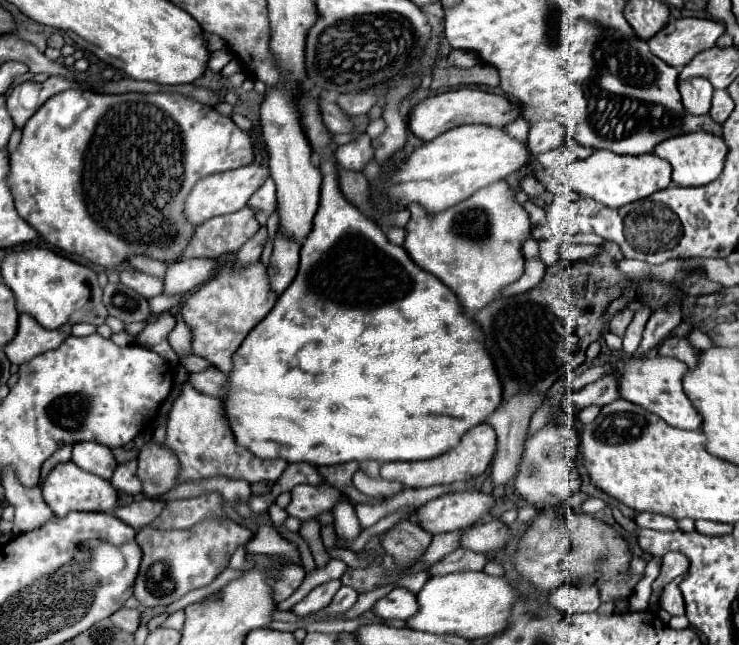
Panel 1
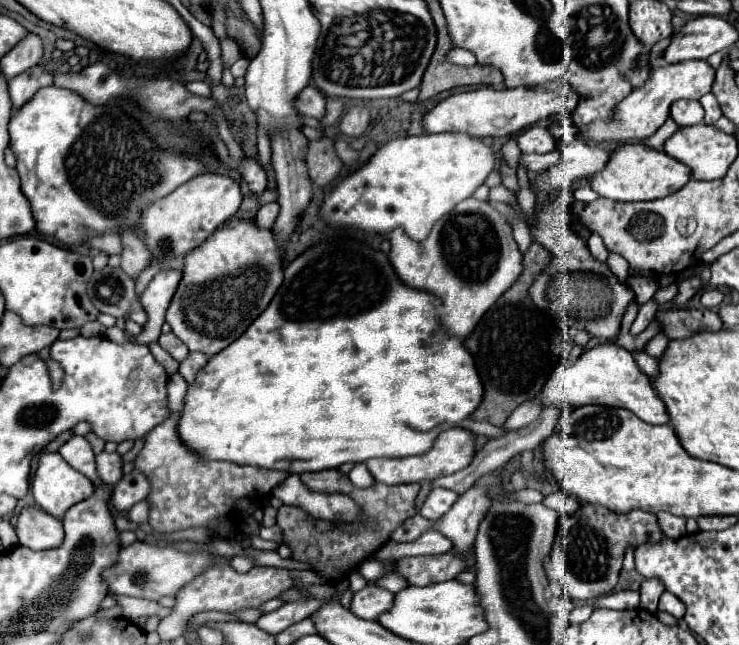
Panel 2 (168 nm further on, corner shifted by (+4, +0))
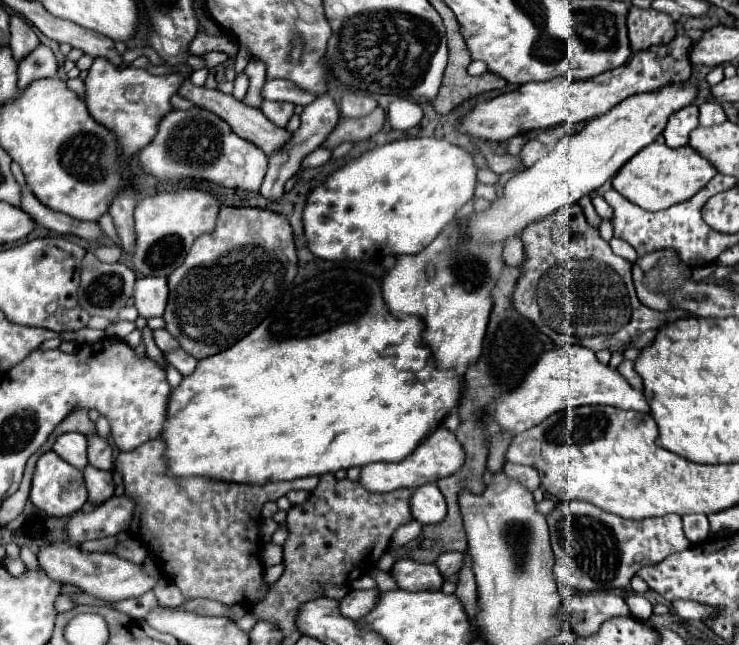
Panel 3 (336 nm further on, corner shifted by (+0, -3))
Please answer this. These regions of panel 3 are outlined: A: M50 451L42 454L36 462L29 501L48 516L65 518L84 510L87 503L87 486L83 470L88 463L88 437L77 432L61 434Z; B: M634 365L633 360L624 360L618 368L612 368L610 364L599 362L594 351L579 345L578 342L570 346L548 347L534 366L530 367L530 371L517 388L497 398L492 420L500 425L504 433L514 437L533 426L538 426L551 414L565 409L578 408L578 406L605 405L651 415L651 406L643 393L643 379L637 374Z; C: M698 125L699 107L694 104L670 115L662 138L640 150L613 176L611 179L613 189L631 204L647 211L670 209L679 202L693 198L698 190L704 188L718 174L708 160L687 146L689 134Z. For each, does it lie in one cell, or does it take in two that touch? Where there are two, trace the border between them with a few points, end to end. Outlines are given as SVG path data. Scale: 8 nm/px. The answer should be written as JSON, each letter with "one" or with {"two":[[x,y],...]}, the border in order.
{"A":{"two":[[51,450],[67,461],[82,471]]},"B":{"two":[[618,368],[617,371],[629,383],[635,388],[642,390]]},"C":{"two":[[660,139],[672,148],[686,145]]}}

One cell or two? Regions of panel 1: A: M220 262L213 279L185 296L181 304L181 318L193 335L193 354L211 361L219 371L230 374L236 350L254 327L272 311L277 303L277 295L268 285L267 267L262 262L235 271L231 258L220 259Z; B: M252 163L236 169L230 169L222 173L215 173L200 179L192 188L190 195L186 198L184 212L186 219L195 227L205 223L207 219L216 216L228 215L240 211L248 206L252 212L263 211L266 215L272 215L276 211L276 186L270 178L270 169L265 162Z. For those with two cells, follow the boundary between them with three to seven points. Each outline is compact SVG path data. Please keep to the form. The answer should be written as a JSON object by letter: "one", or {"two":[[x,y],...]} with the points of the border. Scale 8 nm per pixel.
{"A":"one","B":{"two":[[269,178],[249,197],[247,205]]}}

